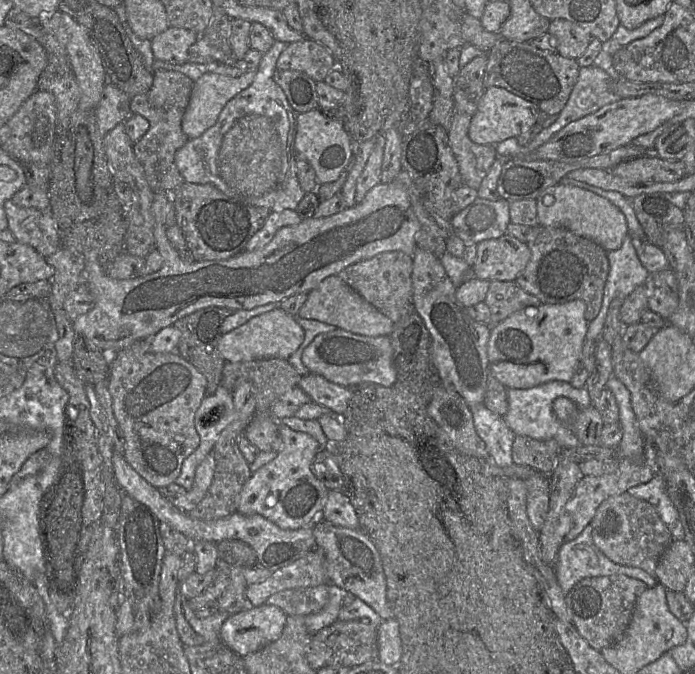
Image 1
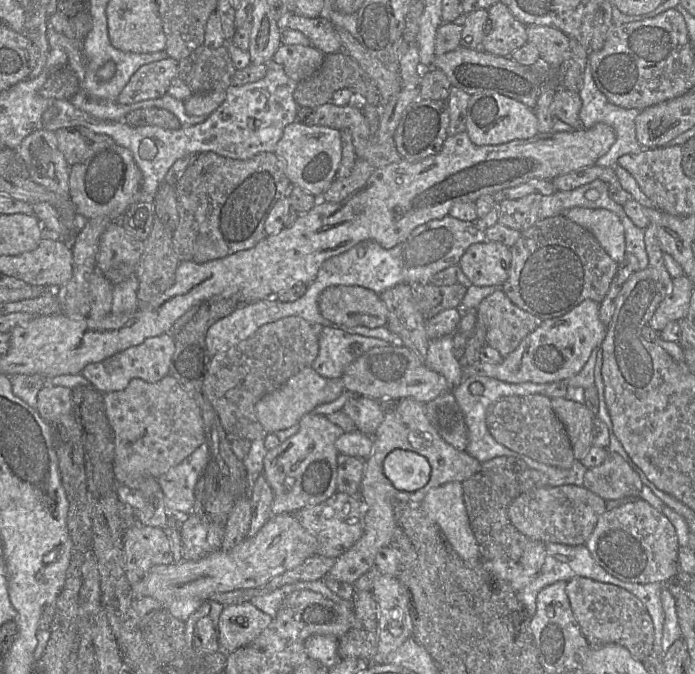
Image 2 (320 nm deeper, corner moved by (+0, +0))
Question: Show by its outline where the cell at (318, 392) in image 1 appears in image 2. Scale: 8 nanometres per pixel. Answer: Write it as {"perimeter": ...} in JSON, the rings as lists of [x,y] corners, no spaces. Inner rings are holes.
{"perimeter":[[[365,396],[349,399],[341,411],[353,420],[359,432],[371,437],[385,417],[378,401]]]}

